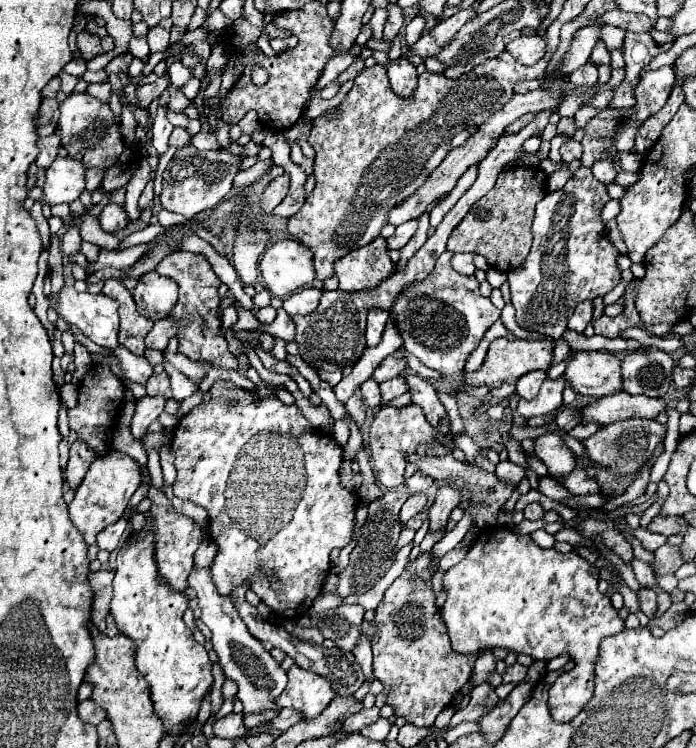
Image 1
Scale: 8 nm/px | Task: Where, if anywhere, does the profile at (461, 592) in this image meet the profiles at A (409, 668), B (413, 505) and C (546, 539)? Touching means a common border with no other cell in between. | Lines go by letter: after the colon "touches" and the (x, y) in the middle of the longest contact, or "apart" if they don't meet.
A: touches (449, 637)
B: apart
C: touches (538, 544)

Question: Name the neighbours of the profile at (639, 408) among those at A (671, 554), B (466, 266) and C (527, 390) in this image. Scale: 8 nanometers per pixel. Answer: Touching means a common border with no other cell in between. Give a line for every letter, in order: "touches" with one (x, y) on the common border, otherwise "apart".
A: apart
B: apart
C: apart

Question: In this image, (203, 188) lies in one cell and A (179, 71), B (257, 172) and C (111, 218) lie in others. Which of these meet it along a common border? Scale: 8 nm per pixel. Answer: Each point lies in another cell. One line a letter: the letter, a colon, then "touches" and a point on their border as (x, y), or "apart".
A: apart
B: touches (233, 178)
C: apart

